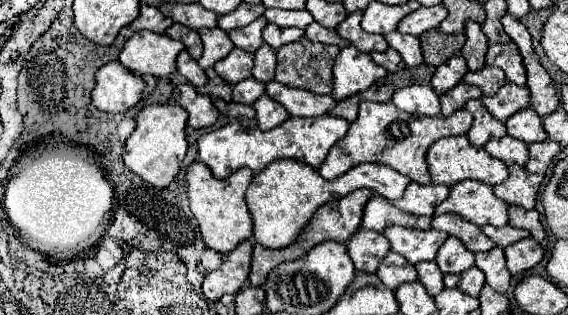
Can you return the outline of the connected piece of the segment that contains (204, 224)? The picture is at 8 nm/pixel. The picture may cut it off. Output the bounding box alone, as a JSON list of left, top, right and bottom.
[187,162,253,254]

